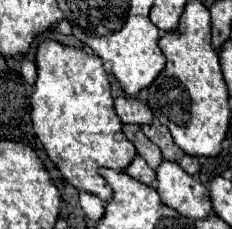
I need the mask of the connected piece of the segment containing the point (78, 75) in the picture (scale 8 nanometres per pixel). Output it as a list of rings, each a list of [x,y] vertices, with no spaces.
[[[48,38],[38,46],[36,68],[38,80],[30,106],[38,140],[74,188],[108,202],[112,198],[112,188],[98,170],[126,170],[128,162],[136,156],[136,148],[132,148],[132,142],[122,132],[122,122],[114,110],[110,80],[102,60],[80,48],[66,48]]]

